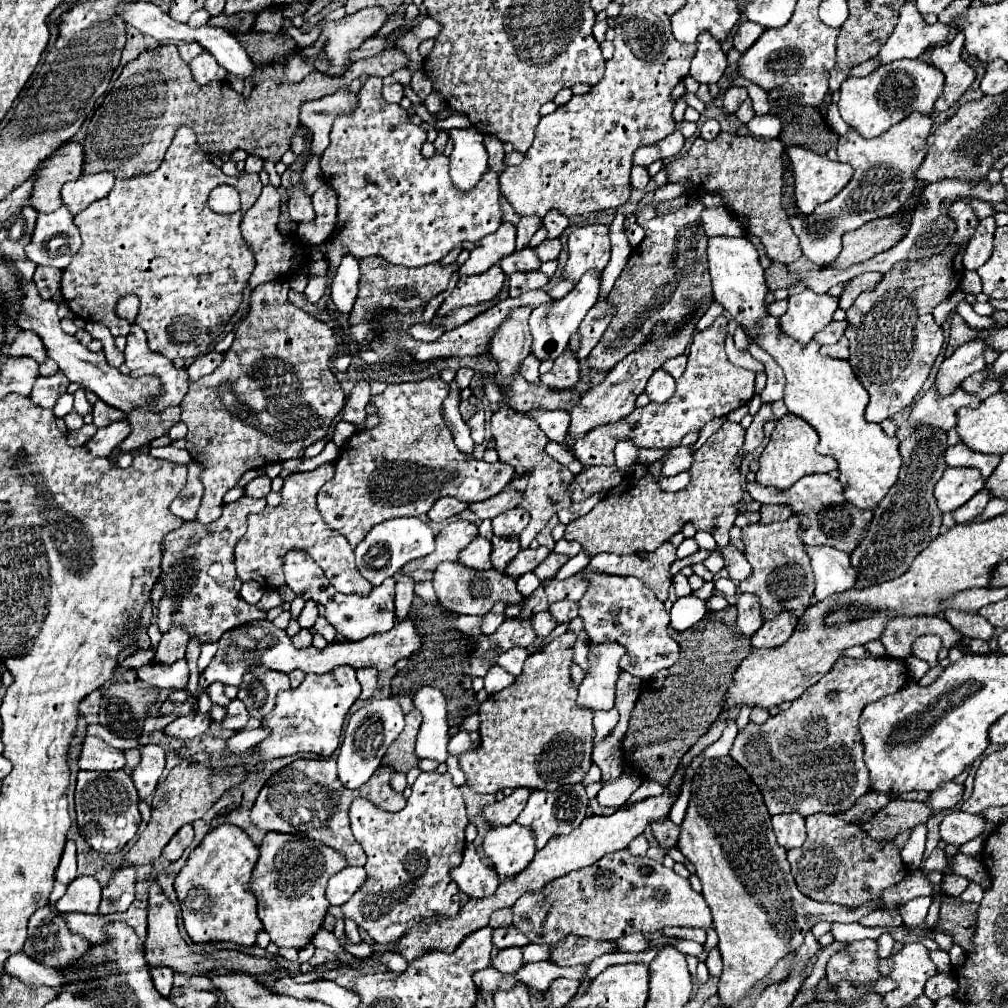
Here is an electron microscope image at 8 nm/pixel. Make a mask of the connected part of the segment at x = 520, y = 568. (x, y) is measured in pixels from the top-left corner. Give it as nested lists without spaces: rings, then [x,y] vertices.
[[[540,545],[538,549],[526,549],[526,551],[520,551],[514,561],[506,567],[506,573],[512,575],[512,577],[520,577],[522,573],[528,573],[528,571],[534,571],[546,557],[548,557],[550,549]]]

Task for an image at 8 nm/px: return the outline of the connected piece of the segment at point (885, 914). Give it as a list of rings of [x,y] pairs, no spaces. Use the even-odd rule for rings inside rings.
[[[880,909],[870,913],[860,921],[864,927],[890,927],[890,925],[902,925],[902,917],[896,909]]]

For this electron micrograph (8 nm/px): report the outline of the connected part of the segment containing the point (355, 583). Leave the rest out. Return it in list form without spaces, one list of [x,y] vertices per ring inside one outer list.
[[[324,463],[310,473],[292,473],[284,477],[280,489],[282,503],[278,507],[266,507],[264,511],[248,517],[248,531],[234,549],[236,573],[242,581],[258,581],[264,589],[278,589],[284,585],[282,557],[290,549],[306,549],[310,557],[324,569],[336,591],[344,595],[368,595],[374,587],[360,575],[354,565],[354,551],[350,549],[344,535],[328,529],[316,509],[316,493],[334,475],[334,465]]]

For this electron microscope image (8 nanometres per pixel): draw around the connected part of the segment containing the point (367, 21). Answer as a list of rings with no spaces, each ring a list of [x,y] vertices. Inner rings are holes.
[[[378,7],[360,9],[358,13],[346,15],[346,17],[340,19],[340,21],[330,21],[330,23],[326,23],[324,29],[322,29],[320,39],[318,39],[312,47],[304,47],[300,53],[302,53],[302,57],[304,57],[308,63],[316,65],[316,69],[318,69],[320,73],[326,73],[326,75],[342,75],[342,73],[346,71],[346,67],[348,67],[348,51],[360,47],[368,37],[372,37],[372,35],[384,25],[386,19],[388,19],[388,15],[382,13],[382,9],[378,9]],[[320,51],[326,53],[326,57],[328,57],[330,63],[320,63],[320,61],[318,61],[318,53],[320,53]]]

